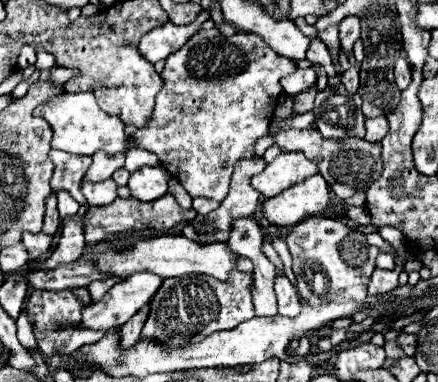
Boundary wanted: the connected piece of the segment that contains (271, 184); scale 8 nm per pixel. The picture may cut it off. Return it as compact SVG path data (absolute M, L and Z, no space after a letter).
M283 152L271 164L267 164L261 174L253 176L251 186L261 192L263 198L273 198L317 172L317 162L307 160L301 156L301 152Z

